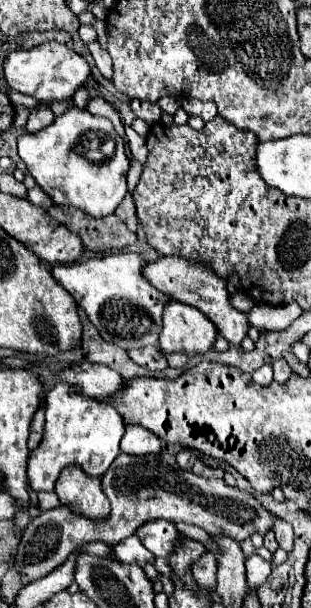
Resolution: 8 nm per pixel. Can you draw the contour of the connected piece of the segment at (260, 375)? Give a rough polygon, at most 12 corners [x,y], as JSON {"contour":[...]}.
{"contour":[[262,365],[252,373],[260,385],[270,385],[274,381],[272,367]]}

